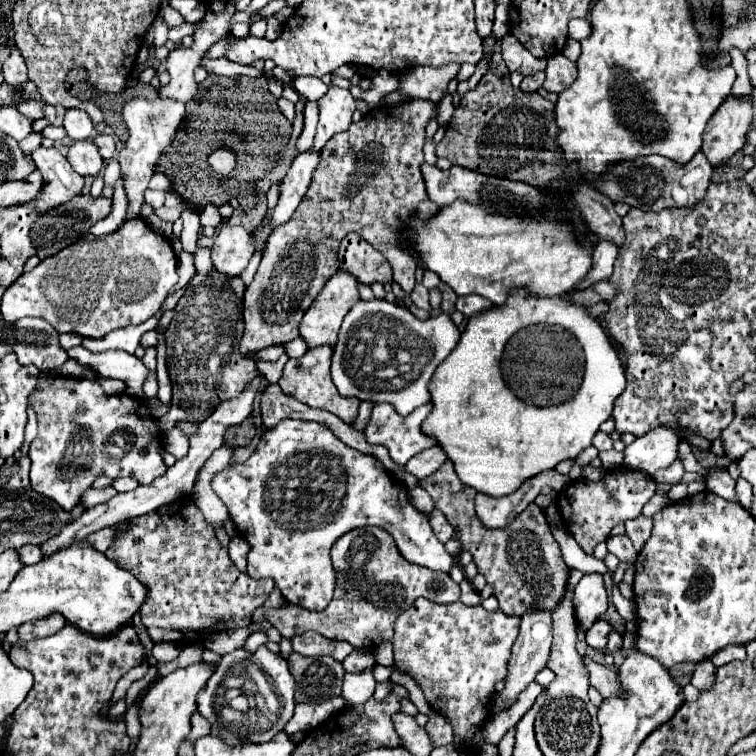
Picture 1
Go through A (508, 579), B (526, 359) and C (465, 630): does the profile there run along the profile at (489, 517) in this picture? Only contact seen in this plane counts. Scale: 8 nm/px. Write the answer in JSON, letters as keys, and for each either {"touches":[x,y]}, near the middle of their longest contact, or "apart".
{"A":{"touches":[495,528]},"B":{"touches":[517,488]},"C":"apart"}

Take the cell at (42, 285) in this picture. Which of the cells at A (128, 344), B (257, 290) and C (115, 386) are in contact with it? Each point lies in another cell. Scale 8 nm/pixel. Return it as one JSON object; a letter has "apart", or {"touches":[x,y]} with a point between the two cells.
{"A":{"touches":[122,327]},"B":"apart","C":"apart"}

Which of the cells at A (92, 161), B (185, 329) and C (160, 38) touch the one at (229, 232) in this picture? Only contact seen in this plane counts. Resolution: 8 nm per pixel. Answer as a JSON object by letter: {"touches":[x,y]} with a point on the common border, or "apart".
{"A":"apart","B":{"touches":[224,273]},"C":"apart"}

